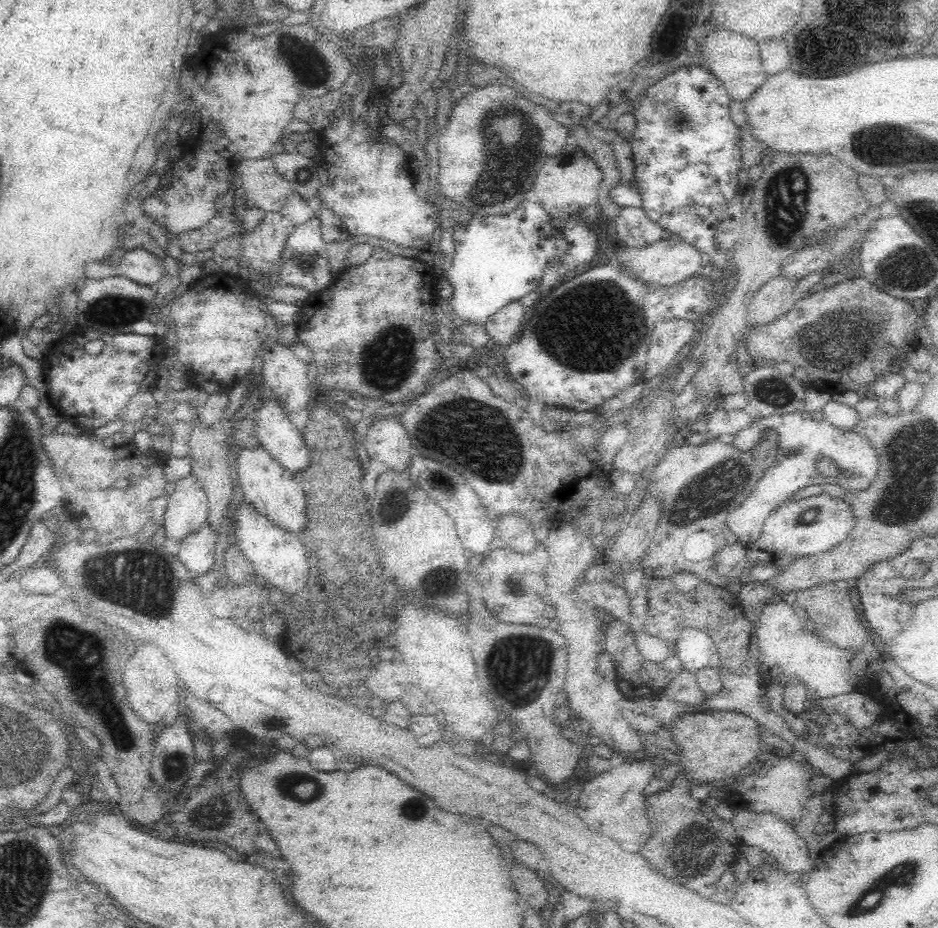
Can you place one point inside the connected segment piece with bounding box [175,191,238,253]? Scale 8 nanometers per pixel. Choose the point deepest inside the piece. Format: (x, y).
(221, 226)

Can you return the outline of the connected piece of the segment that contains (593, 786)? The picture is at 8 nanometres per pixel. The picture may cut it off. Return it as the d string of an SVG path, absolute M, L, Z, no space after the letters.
M651 759L615 762L612 769L590 780L576 796L575 814L592 830L598 830L600 834L606 834L608 838L617 841L624 850L638 852L653 833L645 807L646 796L642 792L653 779L654 771Z

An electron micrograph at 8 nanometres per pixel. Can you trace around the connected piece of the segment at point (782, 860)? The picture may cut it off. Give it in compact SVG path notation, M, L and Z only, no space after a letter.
M738 810L734 812L730 820L739 840L746 846L758 846L766 853L766 858L776 864L782 874L794 876L794 873L808 873L816 867L818 859L812 859L806 841L797 835L794 826L785 821L773 818L765 813L752 812L750 810Z

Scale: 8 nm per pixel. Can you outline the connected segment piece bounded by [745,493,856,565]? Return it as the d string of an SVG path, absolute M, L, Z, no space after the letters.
M822 493L819 496L802 498L802 500L788 501L784 506L776 508L764 522L764 530L754 540L754 547L746 549L746 565L755 563L769 563L767 560L759 560L757 552L778 552L778 556L792 554L795 558L806 555L818 554L833 546L840 544L854 530L856 522L853 520L851 507L844 501L831 498L828 494Z

